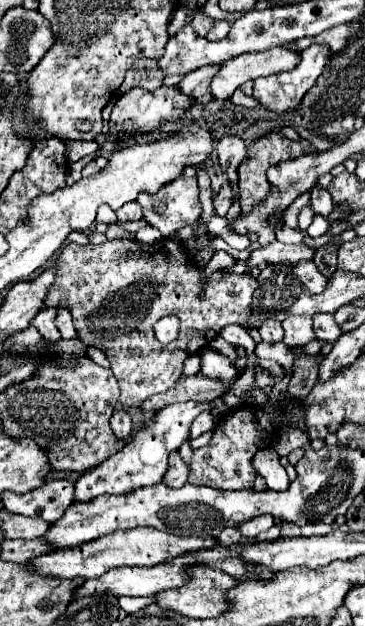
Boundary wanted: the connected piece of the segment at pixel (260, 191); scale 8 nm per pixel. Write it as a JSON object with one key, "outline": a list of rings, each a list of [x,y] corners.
{"outline":[[[269,132],[267,136],[255,140],[247,148],[247,156],[239,166],[239,190],[241,190],[241,208],[251,210],[253,204],[263,202],[271,192],[267,182],[267,168],[281,160],[291,160],[301,156],[301,144],[293,142],[279,132]]]}

